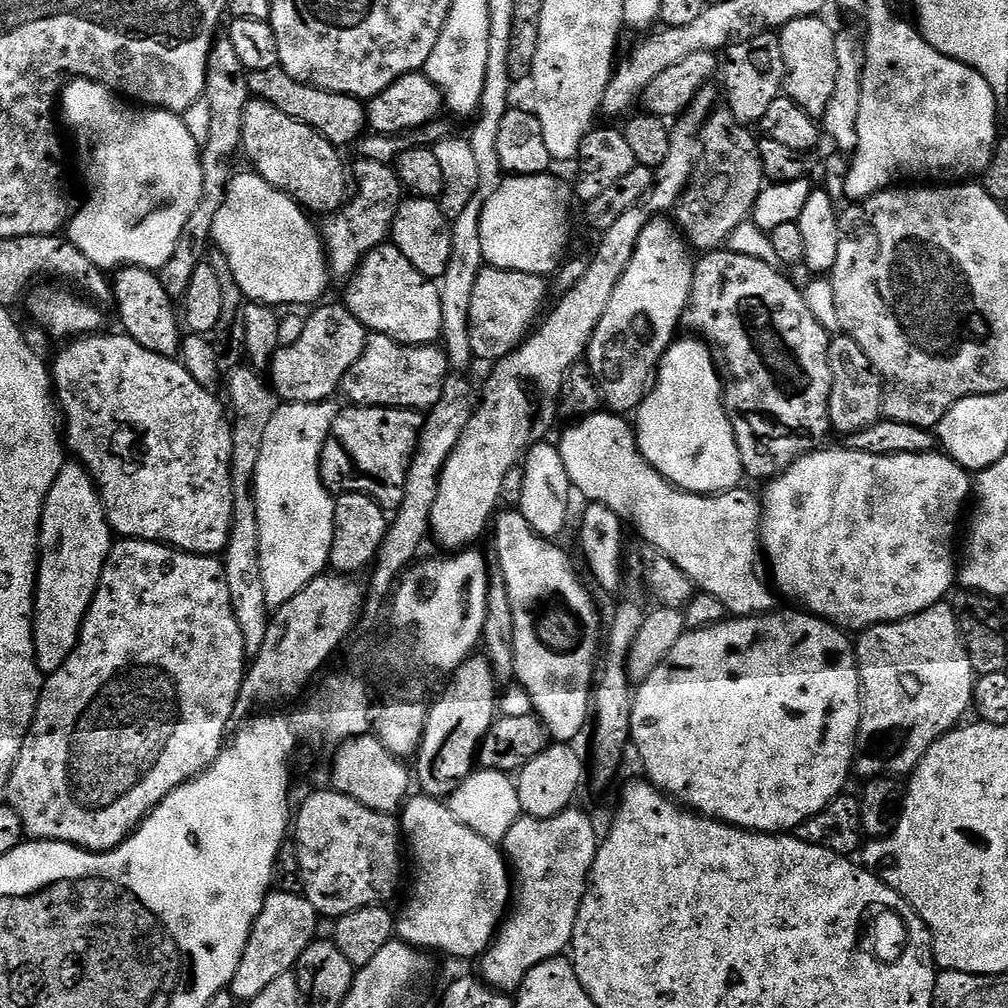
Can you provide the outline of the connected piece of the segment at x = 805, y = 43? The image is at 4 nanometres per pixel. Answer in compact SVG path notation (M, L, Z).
M819 15L798 18L779 29L780 49L784 63L783 95L789 96L802 110L817 118L823 117L826 106L834 94L834 82L838 78L838 54L836 53L836 32Z

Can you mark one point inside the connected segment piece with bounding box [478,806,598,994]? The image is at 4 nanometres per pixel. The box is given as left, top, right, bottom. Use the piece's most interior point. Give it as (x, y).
(550, 860)

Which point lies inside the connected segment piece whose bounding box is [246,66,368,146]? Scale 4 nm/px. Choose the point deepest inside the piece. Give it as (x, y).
(342, 119)

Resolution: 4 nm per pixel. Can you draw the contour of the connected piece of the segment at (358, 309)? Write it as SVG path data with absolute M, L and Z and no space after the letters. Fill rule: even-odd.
M385 242L375 248L357 268L356 274L351 277L349 284L352 285L344 292L343 303L364 323L364 327L368 329L369 333L388 336L400 344L435 345L441 339L442 298L440 289L418 270L414 270L414 266L410 266L410 262L406 262L406 258L397 250L395 244Z

